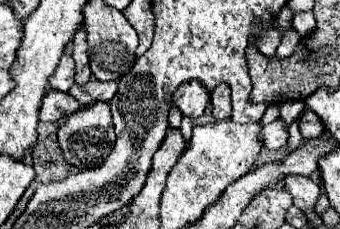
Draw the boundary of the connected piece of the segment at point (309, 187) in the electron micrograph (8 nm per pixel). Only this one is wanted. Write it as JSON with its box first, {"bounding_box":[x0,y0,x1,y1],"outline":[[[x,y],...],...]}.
{"bounding_box":[285,175,321,211],"outline":[[[285,175],[285,191],[291,193],[295,207],[299,207],[301,211],[307,211],[315,207],[321,187],[311,177]]]}

